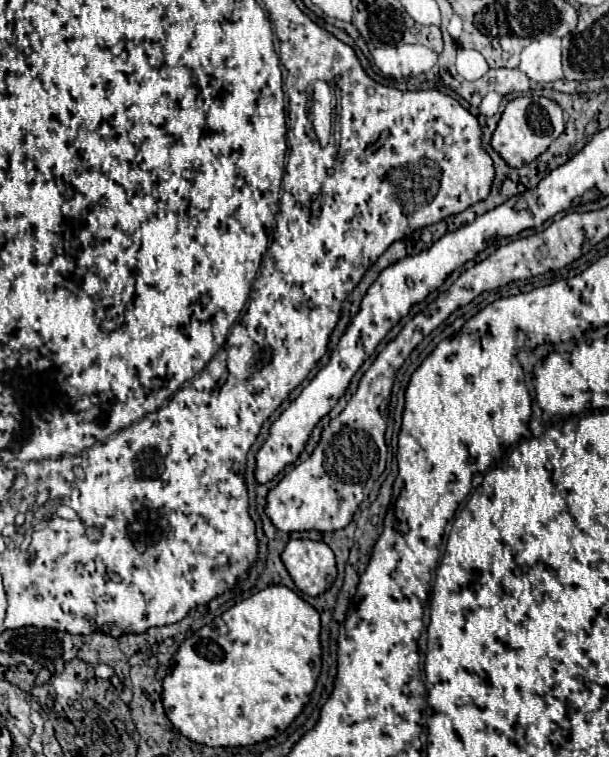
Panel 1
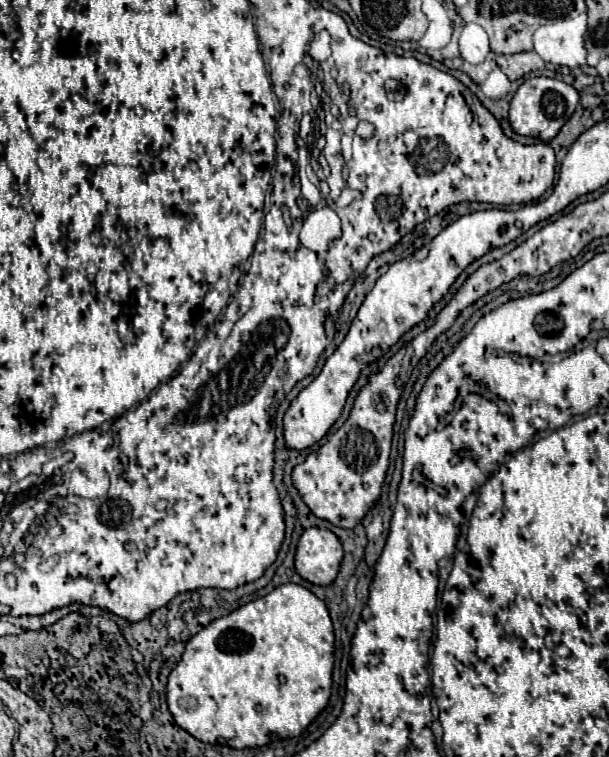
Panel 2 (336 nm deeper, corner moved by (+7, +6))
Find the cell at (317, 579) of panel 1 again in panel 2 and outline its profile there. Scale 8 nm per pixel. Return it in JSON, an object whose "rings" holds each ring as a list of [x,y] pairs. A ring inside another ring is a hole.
{"rings":[[[308,528],[296,550],[296,572],[310,584],[328,586],[334,582],[344,550],[338,536],[326,528]]]}

